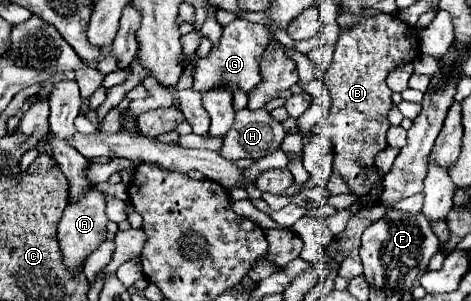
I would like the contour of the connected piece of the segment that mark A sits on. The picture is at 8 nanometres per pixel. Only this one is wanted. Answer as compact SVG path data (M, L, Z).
M92 185L76 203L70 201L68 207L64 209L64 215L58 225L58 241L60 241L60 249L64 255L64 263L72 273L76 273L78 267L88 259L88 255L98 247L98 243L104 241L106 223L108 223L104 207L106 207L104 193Z

